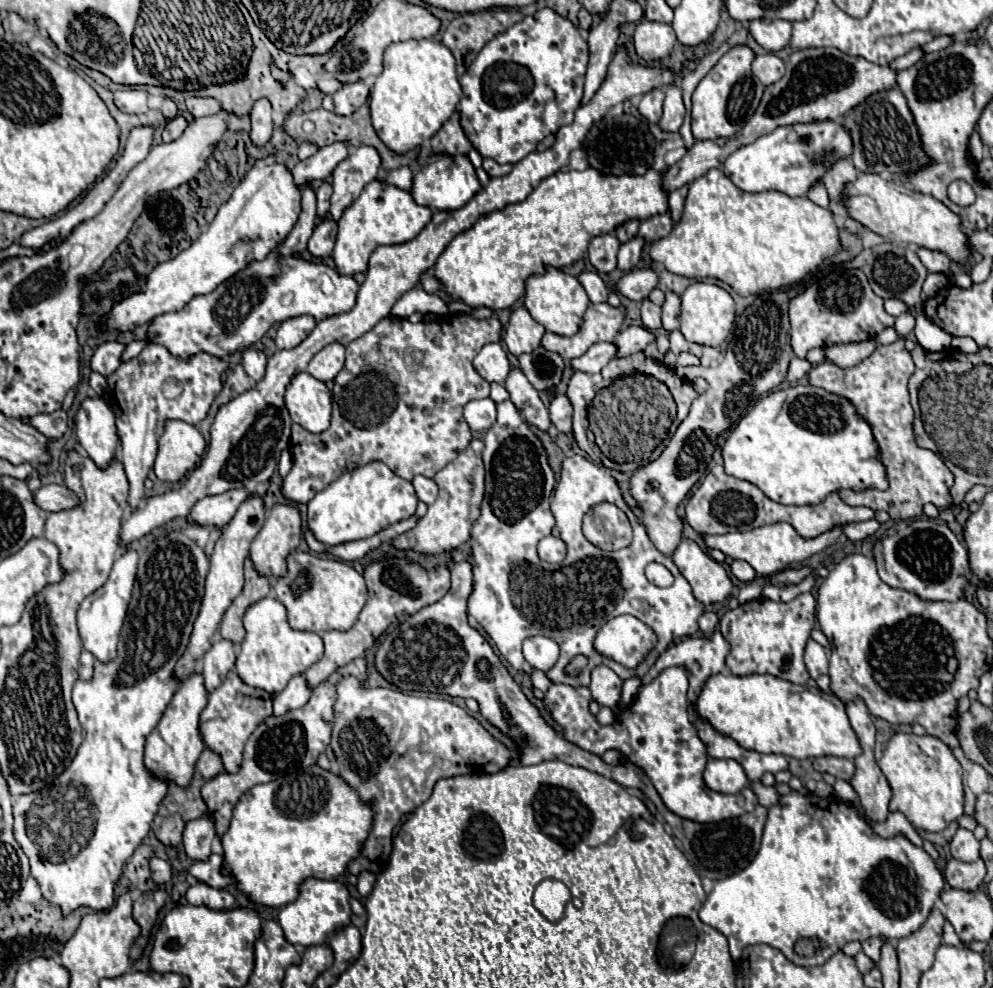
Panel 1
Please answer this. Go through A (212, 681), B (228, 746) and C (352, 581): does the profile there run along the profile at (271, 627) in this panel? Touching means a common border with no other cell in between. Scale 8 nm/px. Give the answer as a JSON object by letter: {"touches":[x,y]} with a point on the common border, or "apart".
{"A":{"touches":[236,657]},"B":{"touches":[250,685]},"C":{"touches":[289,622]}}

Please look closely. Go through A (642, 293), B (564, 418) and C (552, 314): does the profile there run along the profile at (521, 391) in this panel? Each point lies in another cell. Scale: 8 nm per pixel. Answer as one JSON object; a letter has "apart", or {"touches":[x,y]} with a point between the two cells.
{"A":"apart","B":{"touches":[549,415]},"C":"apart"}

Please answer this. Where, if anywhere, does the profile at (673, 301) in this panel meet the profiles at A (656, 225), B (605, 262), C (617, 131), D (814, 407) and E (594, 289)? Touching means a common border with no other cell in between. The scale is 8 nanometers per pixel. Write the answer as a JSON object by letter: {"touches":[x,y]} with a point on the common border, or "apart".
{"A":"apart","B":"apart","C":"apart","D":"apart","E":"apart"}

